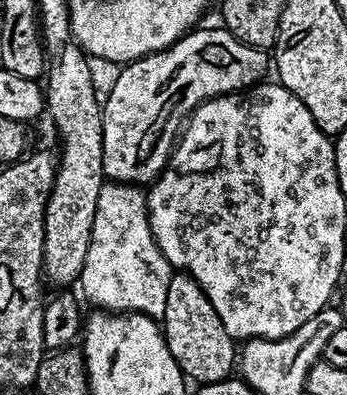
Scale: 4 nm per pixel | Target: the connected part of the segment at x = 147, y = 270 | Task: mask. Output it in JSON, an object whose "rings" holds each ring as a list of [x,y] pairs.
{"rings":[[[106,181],[99,192],[91,244],[79,279],[84,301],[105,312],[132,312],[161,320],[165,317],[167,284],[173,276],[149,227],[146,191],[137,184]]]}

